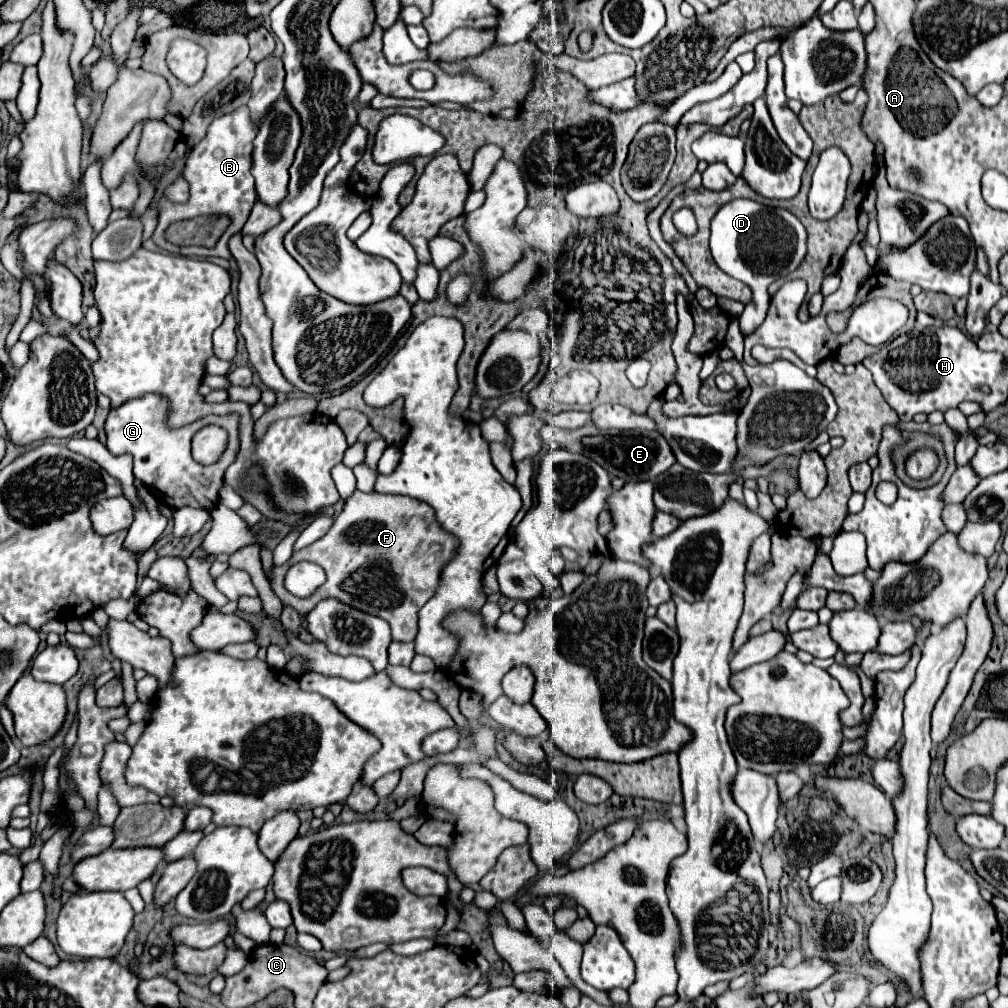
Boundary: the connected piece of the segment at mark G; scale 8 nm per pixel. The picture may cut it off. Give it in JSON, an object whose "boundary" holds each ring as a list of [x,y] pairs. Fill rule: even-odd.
{"boundary":[[[148,394],[138,400],[130,400],[124,406],[110,410],[108,420],[106,420],[108,450],[112,454],[132,454],[134,456],[134,476],[140,478],[146,484],[148,492],[152,492],[160,502],[172,508],[192,506],[192,508],[212,510],[218,502],[218,492],[224,484],[224,472],[236,460],[236,454],[240,450],[238,416],[236,414],[206,416],[204,420],[172,430],[164,424],[166,412],[168,412],[168,404],[164,404],[164,400],[154,394]],[[208,424],[216,424],[228,432],[226,452],[220,456],[220,460],[214,466],[202,466],[190,456],[192,436]]]}

